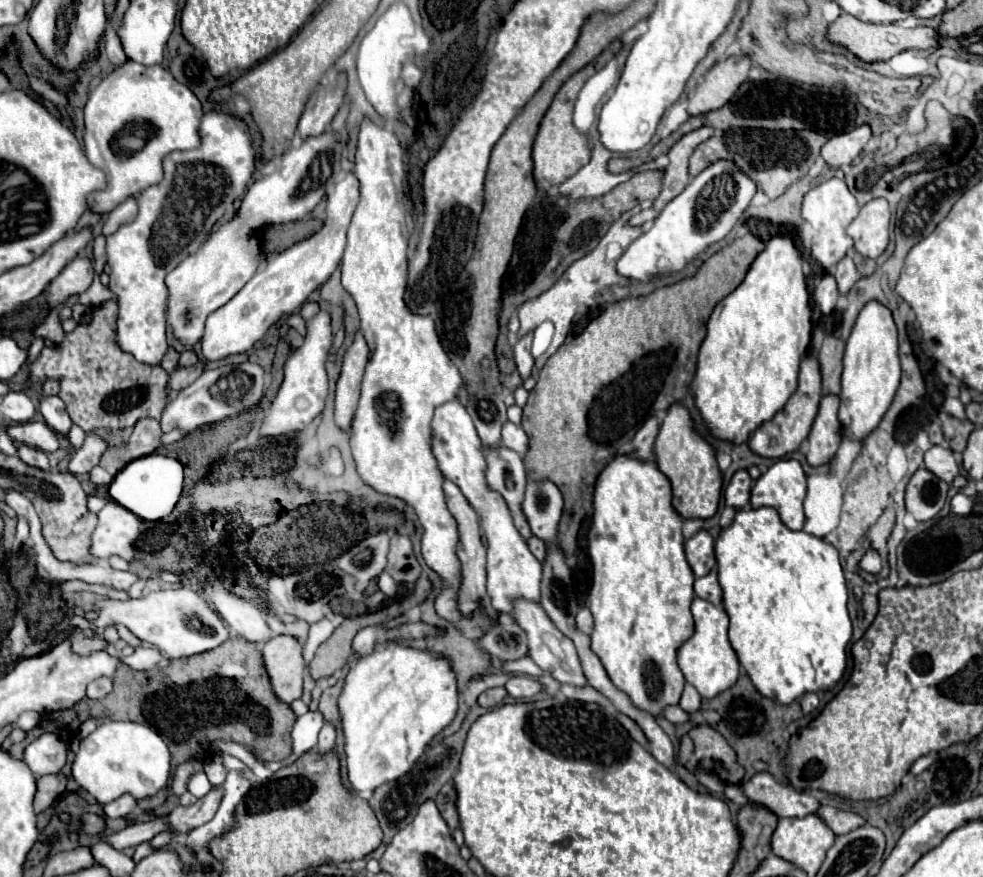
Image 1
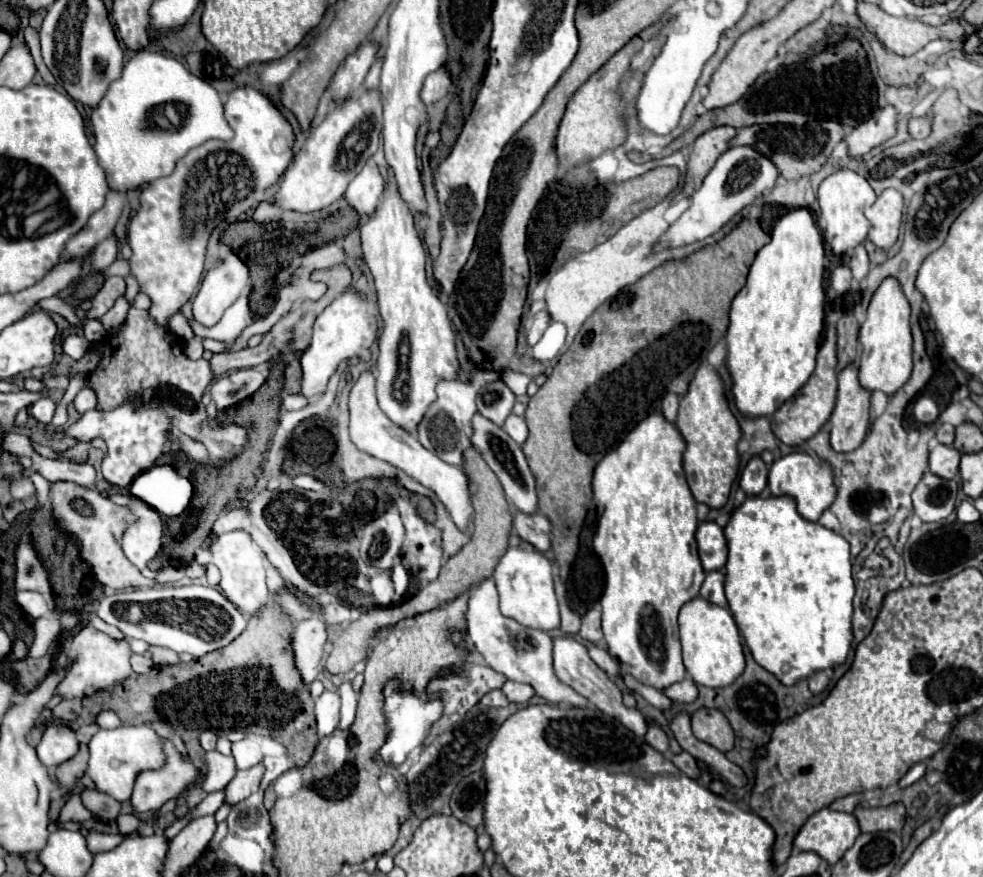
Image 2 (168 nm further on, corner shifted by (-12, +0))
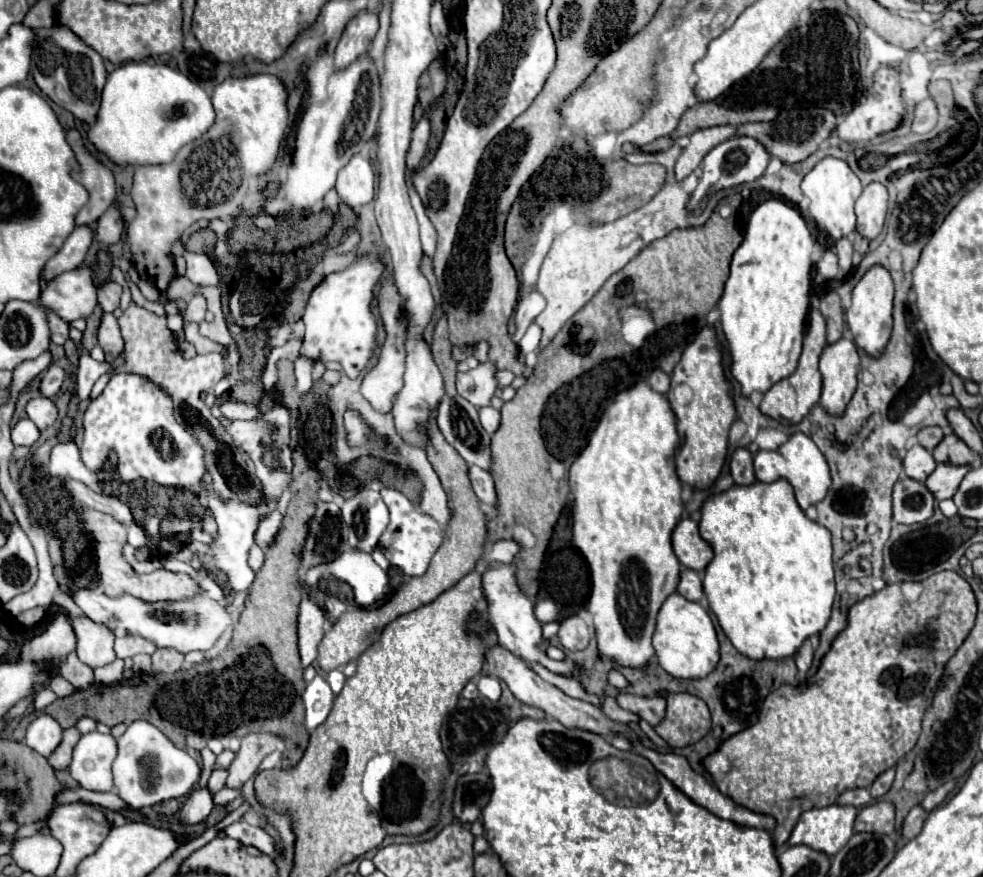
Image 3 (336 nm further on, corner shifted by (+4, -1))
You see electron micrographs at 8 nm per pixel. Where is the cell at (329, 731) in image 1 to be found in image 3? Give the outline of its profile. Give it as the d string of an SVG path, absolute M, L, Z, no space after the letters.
M332 670L332 672L328 672L326 680L328 680L328 684L330 684L330 688L332 688L334 696L338 696L338 694L340 694L340 690L342 690L342 686L344 686L346 676L342 674L342 670Z

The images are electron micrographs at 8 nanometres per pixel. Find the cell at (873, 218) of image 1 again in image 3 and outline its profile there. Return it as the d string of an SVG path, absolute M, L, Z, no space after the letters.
M878 182L868 184L862 192L862 196L856 200L854 210L856 210L856 216L858 216L856 230L866 240L874 240L882 232L886 212L888 212L888 192L886 192L886 188Z

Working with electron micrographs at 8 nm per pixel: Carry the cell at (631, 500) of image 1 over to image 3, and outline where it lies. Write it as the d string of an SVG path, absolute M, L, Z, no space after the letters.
M638 382L634 388L614 396L592 432L588 446L570 466L570 488L574 492L572 542L584 554L592 572L588 610L594 620L598 650L616 666L642 670L650 664L654 658L652 636L656 630L656 614L680 582L680 562L672 550L672 530L682 516L682 486L674 464L676 446L676 422L668 400L648 384Z

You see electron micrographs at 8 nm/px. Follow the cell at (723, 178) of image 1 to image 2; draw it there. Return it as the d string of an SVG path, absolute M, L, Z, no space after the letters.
M730 147L726 153L722 153L712 167L712 171L706 175L702 187L694 193L692 205L682 213L682 217L670 225L670 229L664 233L656 249L662 247L680 247L698 239L704 239L716 231L724 223L728 223L740 209L750 205L758 195L762 195L766 189L772 189L778 179L778 169L764 157L762 153L756 153L752 147Z

